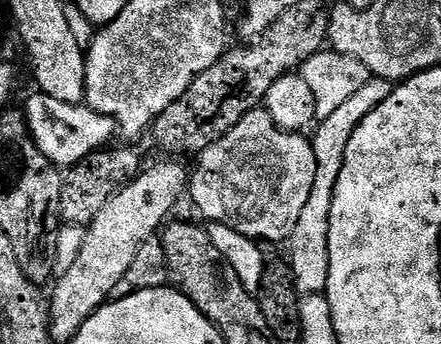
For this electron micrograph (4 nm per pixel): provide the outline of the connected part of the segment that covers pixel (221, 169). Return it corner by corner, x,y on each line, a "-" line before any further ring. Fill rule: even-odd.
259,106
244,114
244,118
240,118
240,122
236,122
236,126
224,134
224,138
204,149
197,160
198,165
192,168
188,180
188,196
194,199
203,221
228,226
249,240
289,241
292,230
296,230
300,213
308,202
308,194
312,194
312,186
316,182
314,145
303,133
285,132
283,128
278,128
266,113
265,107

